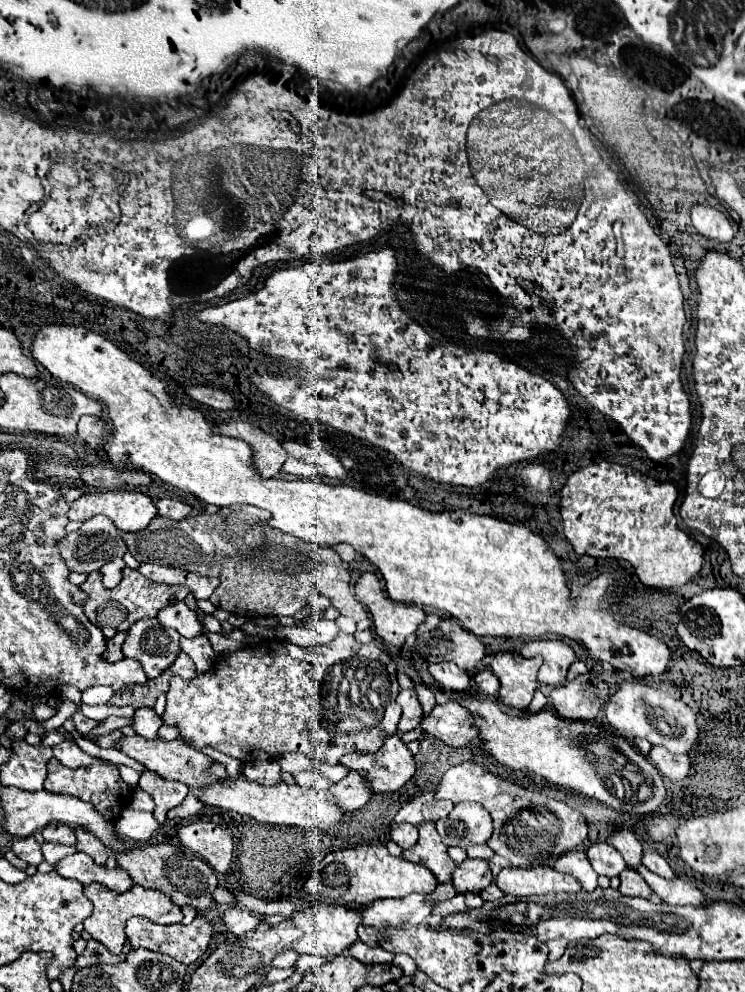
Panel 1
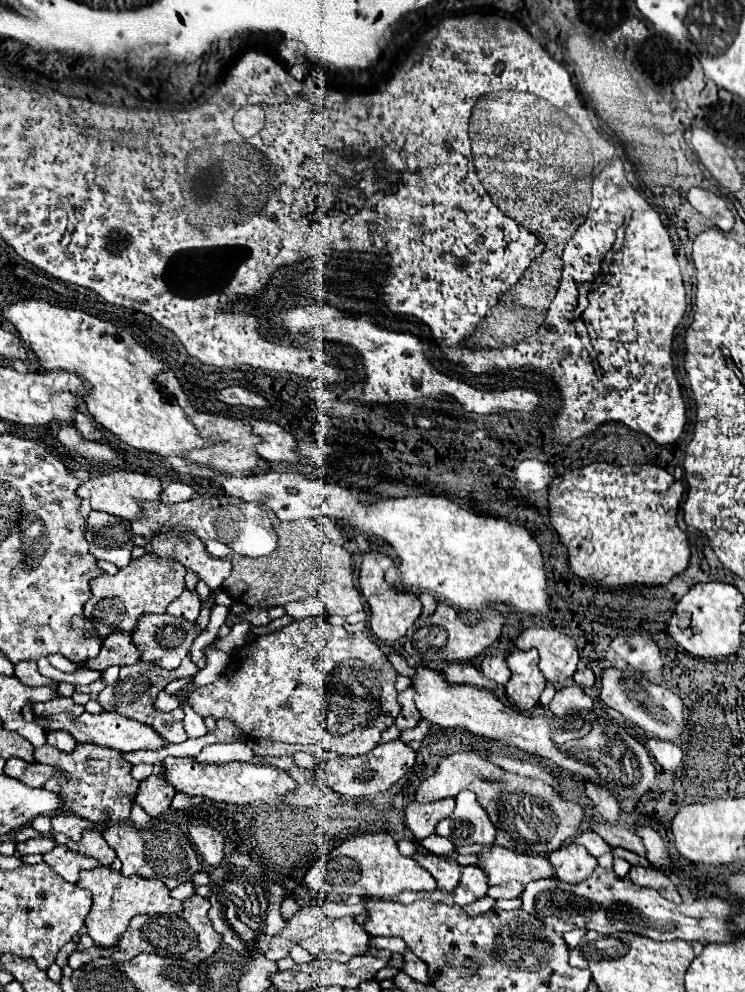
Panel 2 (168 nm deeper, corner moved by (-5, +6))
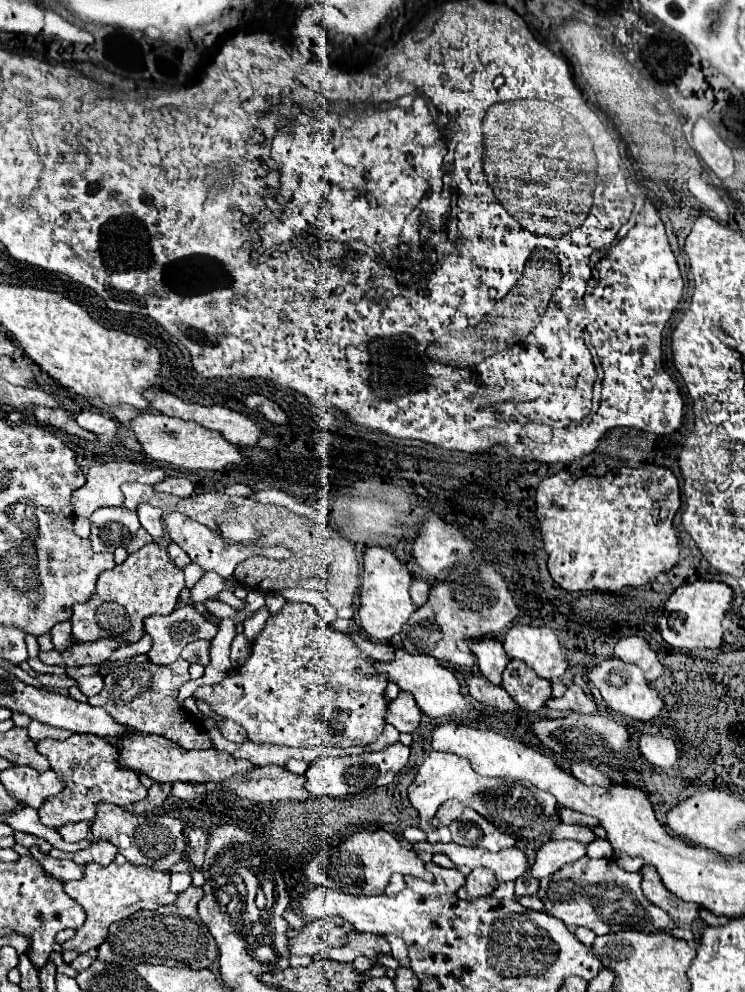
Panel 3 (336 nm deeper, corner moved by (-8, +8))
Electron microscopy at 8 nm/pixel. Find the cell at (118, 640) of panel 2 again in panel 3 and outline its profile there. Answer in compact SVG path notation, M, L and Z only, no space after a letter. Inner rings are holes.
M98 639L92 643L72 643L62 653L56 649L40 651L38 659L46 665L60 665L60 667L82 667L92 663L104 663L112 657L112 653L120 647L114 639Z

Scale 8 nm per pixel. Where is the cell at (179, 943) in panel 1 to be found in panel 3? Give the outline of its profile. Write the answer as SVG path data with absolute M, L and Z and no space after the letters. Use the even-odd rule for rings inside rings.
M190 885L186 891L178 893L178 899L170 905L158 907L154 911L140 909L120 923L112 923L104 943L98 947L98 959L104 963L116 965L170 965L170 967L190 967L190 969L208 969L216 957L218 947L210 931L200 923L198 901L204 897L202 887Z

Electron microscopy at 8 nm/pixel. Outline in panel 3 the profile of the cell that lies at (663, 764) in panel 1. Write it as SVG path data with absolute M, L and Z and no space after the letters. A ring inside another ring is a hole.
M642 735L638 741L640 755L655 768L668 769L678 760L678 749L672 739L658 737L658 735Z

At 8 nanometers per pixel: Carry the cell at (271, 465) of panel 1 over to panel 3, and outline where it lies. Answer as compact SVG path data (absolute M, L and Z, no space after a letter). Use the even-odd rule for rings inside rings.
M140 413L130 421L130 429L136 435L142 451L154 461L166 461L182 469L224 469L230 463L242 461L238 447L228 443L218 431L208 431L198 423L186 423L168 415Z

